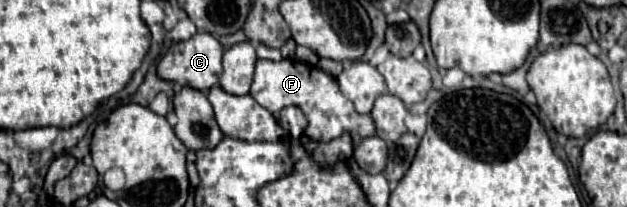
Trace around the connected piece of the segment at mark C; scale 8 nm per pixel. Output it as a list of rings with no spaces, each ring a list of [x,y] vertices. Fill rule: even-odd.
[[[205,31],[195,33],[189,41],[179,41],[169,47],[169,51],[163,55],[163,59],[157,65],[157,77],[165,81],[173,81],[183,87],[209,91],[213,85],[217,85],[217,79],[221,75],[221,55],[223,49],[211,33]]]

